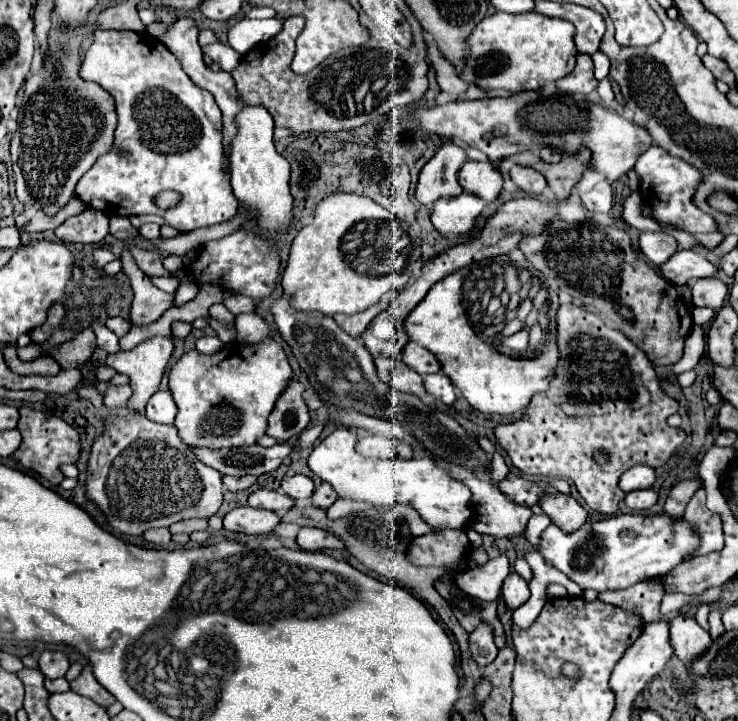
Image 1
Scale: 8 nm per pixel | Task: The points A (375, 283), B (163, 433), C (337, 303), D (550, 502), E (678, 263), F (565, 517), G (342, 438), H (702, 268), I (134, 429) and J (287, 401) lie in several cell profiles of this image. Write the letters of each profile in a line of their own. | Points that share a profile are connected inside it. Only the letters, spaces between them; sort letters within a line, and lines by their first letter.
A C
B I
D F
E H
G
J

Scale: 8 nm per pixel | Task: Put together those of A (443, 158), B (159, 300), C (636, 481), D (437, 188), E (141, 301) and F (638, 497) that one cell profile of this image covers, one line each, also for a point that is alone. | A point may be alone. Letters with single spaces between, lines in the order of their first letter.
A D
B E
C
F

